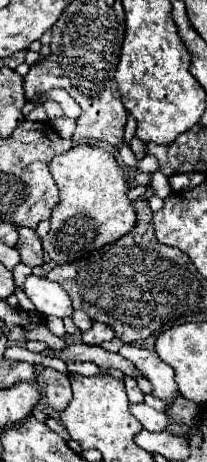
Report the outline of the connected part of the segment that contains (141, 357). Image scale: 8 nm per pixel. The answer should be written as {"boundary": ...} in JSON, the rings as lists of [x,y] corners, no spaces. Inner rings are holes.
{"boundary":[[[124,345],[118,351],[122,357],[130,359],[136,369],[152,383],[152,397],[166,401],[166,411],[174,405],[178,397],[178,387],[174,381],[174,371],[170,365],[166,365],[154,351],[140,349],[136,345]]]}

